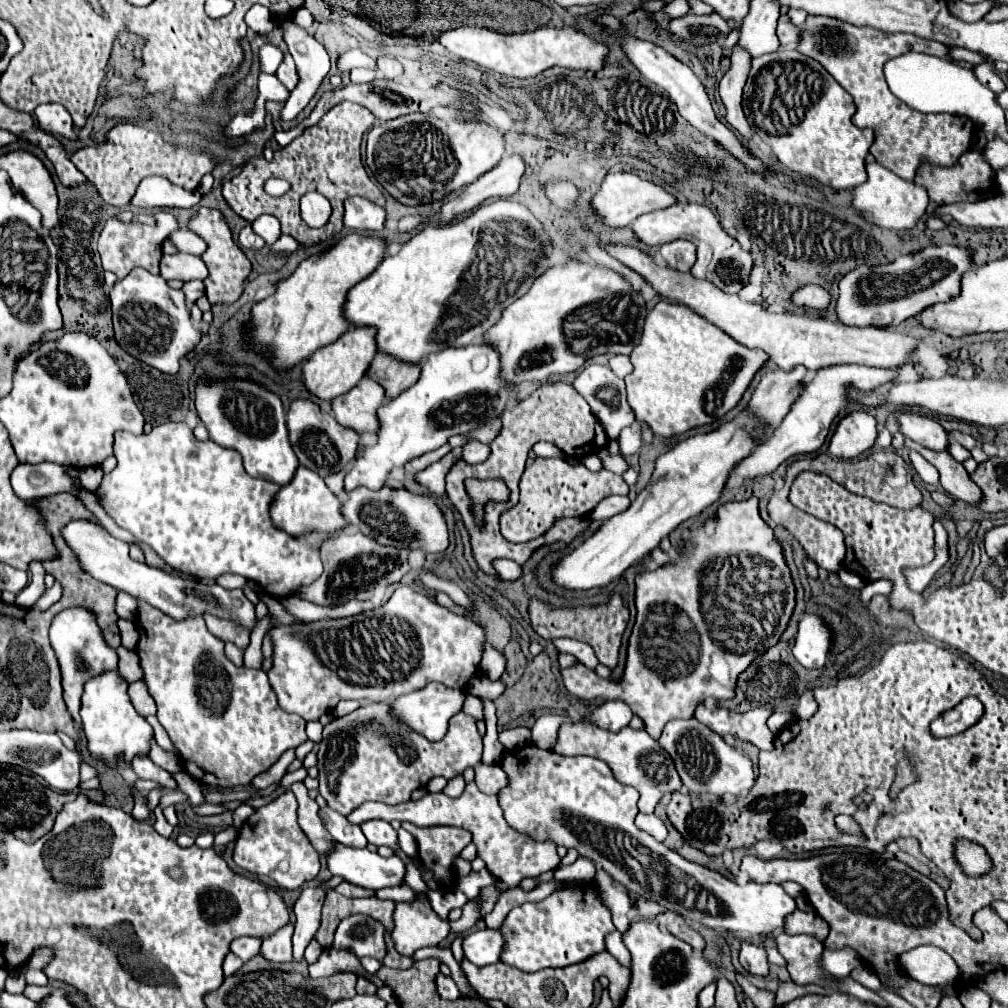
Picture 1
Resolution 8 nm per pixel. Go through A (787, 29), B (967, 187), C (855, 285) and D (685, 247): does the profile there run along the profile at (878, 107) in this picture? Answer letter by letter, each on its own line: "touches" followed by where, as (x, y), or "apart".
A: touches (799, 34)
B: touches (939, 166)
C: apart
D: apart

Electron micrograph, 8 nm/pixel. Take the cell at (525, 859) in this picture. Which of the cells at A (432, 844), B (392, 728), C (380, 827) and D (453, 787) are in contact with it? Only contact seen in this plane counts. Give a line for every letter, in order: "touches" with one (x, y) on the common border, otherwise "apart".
A: touches (440, 825)
B: touches (376, 801)
C: touches (375, 818)
D: touches (454, 797)

